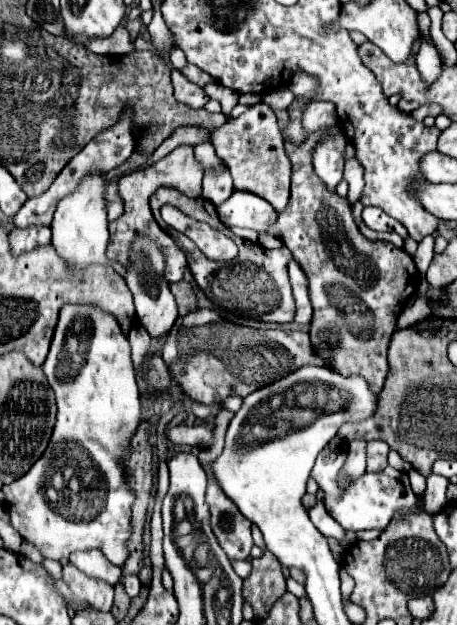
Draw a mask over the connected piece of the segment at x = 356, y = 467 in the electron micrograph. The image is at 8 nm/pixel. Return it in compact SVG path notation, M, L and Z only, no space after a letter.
M354 440L348 444L348 456L340 472L338 486L344 490L352 480L360 478L366 472L366 442Z

